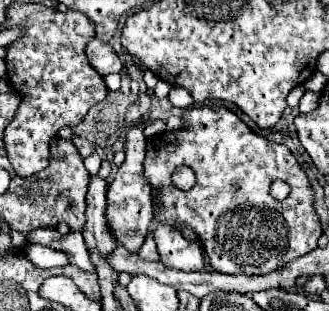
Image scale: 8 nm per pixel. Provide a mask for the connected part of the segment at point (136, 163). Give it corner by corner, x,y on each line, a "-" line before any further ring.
135,124
125,136
125,162
119,166
115,180
107,190
107,220
111,230
117,234
117,240
129,250
137,252
149,232
153,220
153,202
151,202
151,184
143,176
143,158
145,158
145,136
143,126

